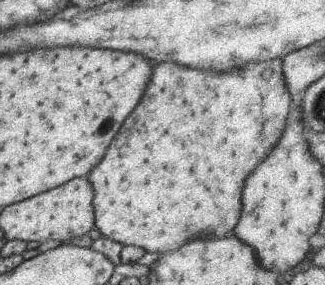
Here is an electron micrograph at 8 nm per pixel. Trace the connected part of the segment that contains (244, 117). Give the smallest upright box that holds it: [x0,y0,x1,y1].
[88,61,295,253]

